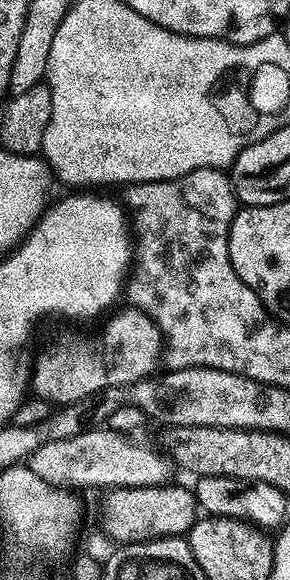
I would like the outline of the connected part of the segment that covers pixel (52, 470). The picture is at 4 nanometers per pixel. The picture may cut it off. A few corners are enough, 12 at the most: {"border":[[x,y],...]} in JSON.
{"border":[[108,426],[27,461],[56,488],[170,483],[168,455]]}

